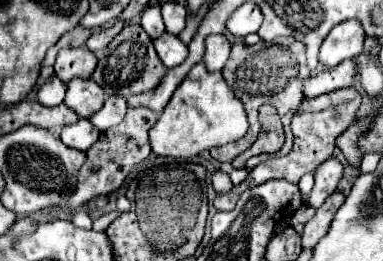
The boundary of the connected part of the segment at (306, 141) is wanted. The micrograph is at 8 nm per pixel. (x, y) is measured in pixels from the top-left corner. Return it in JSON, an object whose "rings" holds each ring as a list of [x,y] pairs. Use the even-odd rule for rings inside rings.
{"rings":[[[340,88],[340,90],[328,92],[328,94],[322,94],[322,96],[316,96],[316,98],[304,98],[304,102],[300,104],[298,112],[294,114],[292,124],[290,124],[292,132],[294,132],[292,152],[284,158],[270,158],[270,160],[262,162],[262,166],[256,166],[242,184],[232,188],[232,192],[218,196],[214,200],[214,206],[218,210],[232,210],[244,190],[248,190],[252,186],[260,186],[260,184],[264,184],[266,180],[272,180],[272,178],[284,178],[292,184],[298,184],[298,180],[306,172],[314,172],[318,168],[318,164],[322,164],[324,160],[328,160],[332,156],[334,146],[336,146],[336,138],[354,122],[356,112],[360,108],[360,100],[362,100],[362,96],[354,88]]]}

